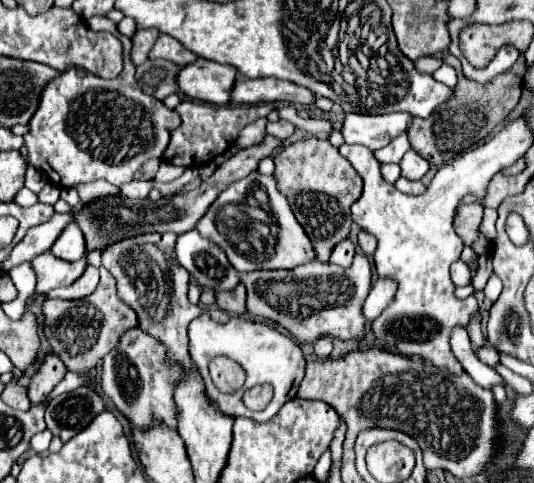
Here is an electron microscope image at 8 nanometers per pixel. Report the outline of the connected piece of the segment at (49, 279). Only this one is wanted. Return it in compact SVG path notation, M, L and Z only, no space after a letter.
M43 253L39 257L35 257L31 261L33 265L33 271L37 273L37 291L39 293L47 293L51 289L57 289L57 287L65 287L65 285L71 285L73 281L77 281L87 263L85 259L81 261L61 261L57 257L53 257L51 253Z

